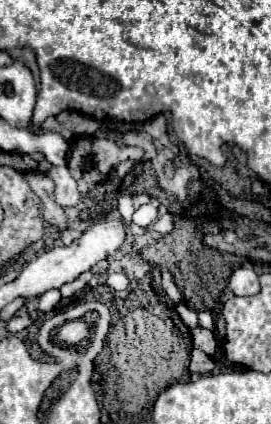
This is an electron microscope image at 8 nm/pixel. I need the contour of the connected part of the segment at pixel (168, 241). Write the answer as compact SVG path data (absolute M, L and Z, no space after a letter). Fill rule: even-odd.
M181 218L177 222L177 226L173 228L171 234L163 236L153 246L147 246L141 252L141 256L149 264L165 266L173 274L177 288L183 292L185 304L195 312L211 310L217 304L217 300L221 298L221 294L223 294L223 290L225 290L225 286L229 282L229 276L233 272L229 268L229 264L225 260L221 260L221 252L209 248L207 244L203 244L203 240L197 234L195 224L185 220L185 218ZM221 268L223 268L223 272L221 272Z

